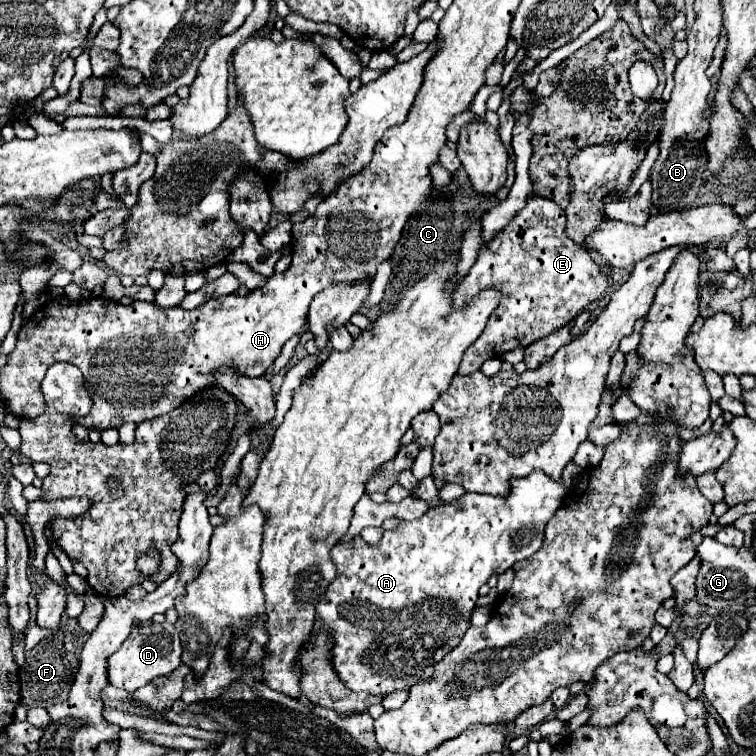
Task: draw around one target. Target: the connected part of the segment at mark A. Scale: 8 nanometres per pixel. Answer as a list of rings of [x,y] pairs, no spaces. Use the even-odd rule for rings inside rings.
[[[532,471],[532,475],[512,483],[512,495],[508,495],[508,499],[466,492],[450,504],[431,508],[418,519],[401,521],[395,529],[384,531],[378,545],[368,545],[360,535],[350,541],[340,541],[332,549],[332,561],[338,573],[316,605],[318,619],[310,633],[312,639],[318,637],[318,631],[330,635],[330,663],[338,679],[348,689],[364,693],[392,693],[410,689],[420,679],[428,679],[436,659],[442,659],[456,647],[470,627],[478,589],[494,573],[504,573],[514,563],[532,557],[540,549],[546,523],[556,515],[564,495],[564,483],[552,483],[542,471]],[[426,599],[434,599],[434,611],[402,611],[420,607]]]

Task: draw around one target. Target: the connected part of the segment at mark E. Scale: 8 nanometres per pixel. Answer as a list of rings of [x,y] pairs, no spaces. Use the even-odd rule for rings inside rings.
[[[530,195],[526,207],[518,211],[512,223],[506,225],[478,253],[474,267],[458,283],[456,293],[452,295],[452,305],[456,309],[464,309],[466,301],[472,301],[484,289],[496,289],[502,293],[502,297],[500,297],[500,305],[492,311],[484,333],[466,349],[458,373],[466,373],[466,371],[474,373],[490,357],[500,357],[502,353],[514,351],[518,347],[528,347],[536,339],[548,337],[550,333],[568,325],[586,305],[596,301],[606,291],[608,283],[606,283],[606,277],[600,275],[600,267],[594,263],[594,259],[586,251],[580,251],[580,247],[564,235],[564,223],[566,223],[564,211],[556,203],[538,195]]]

